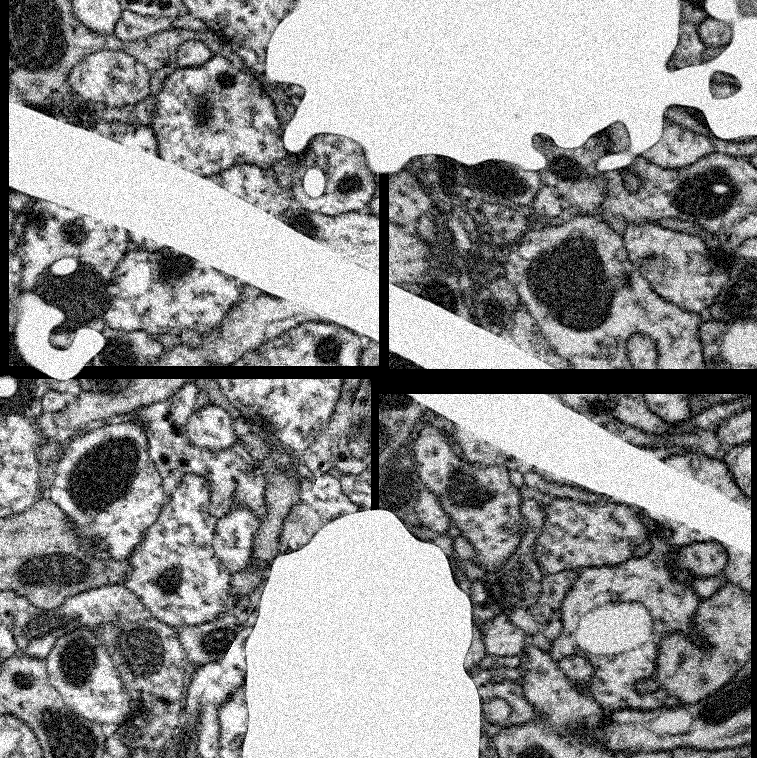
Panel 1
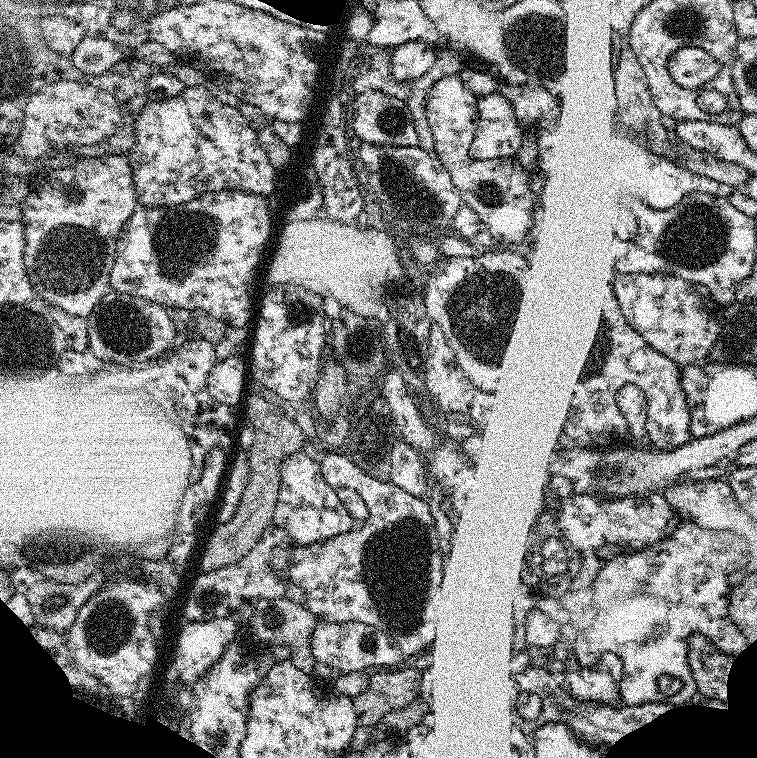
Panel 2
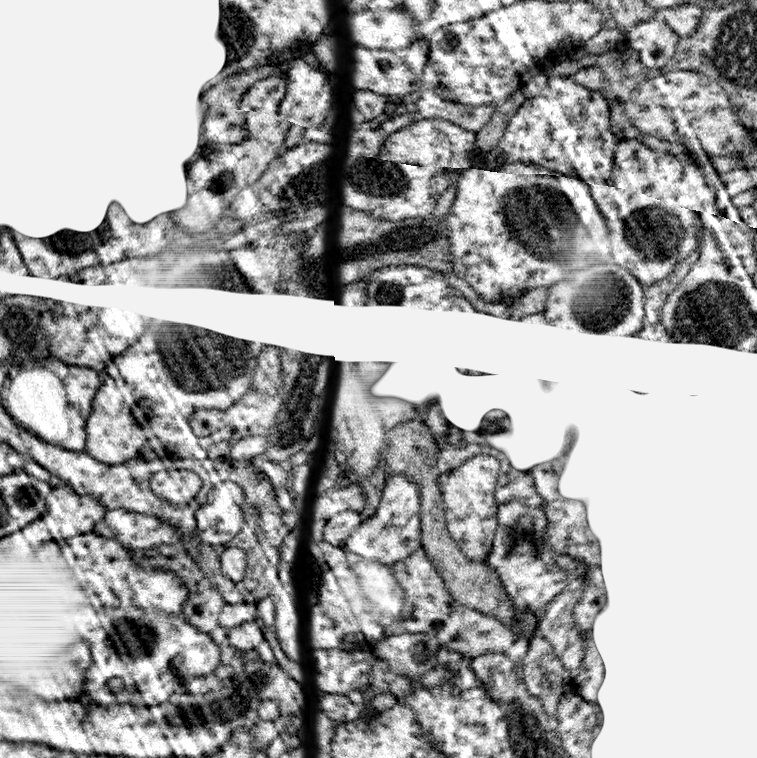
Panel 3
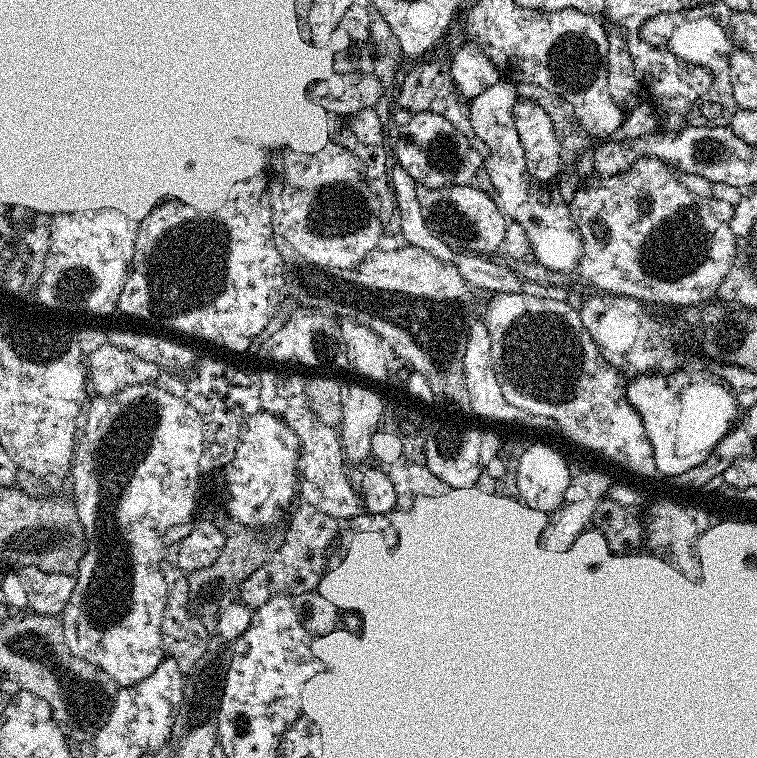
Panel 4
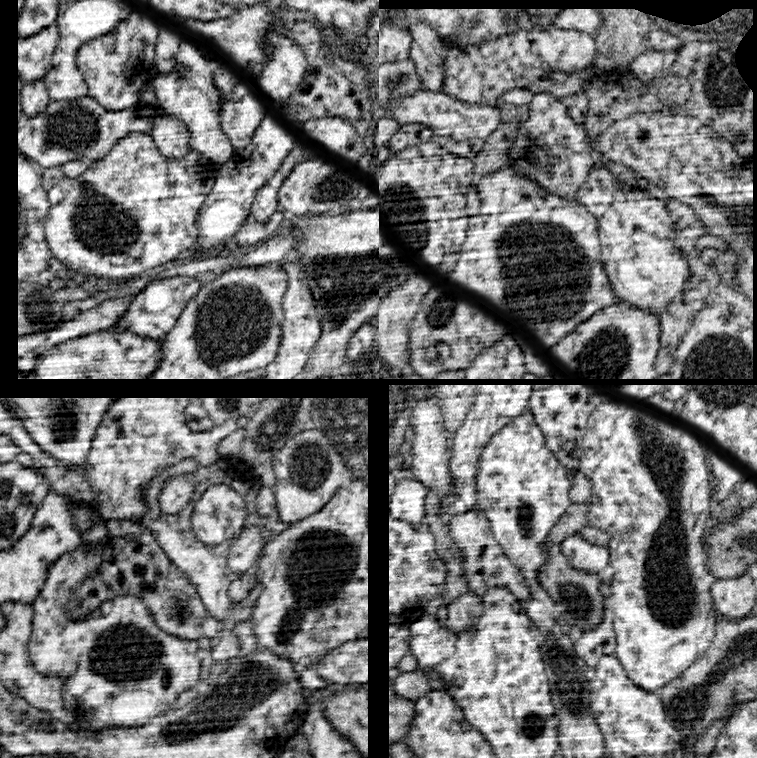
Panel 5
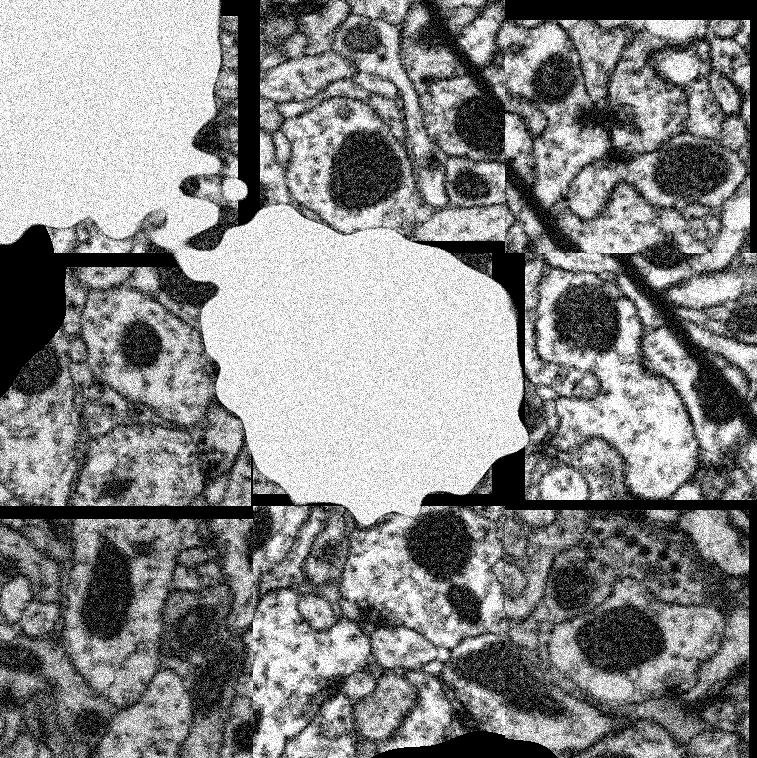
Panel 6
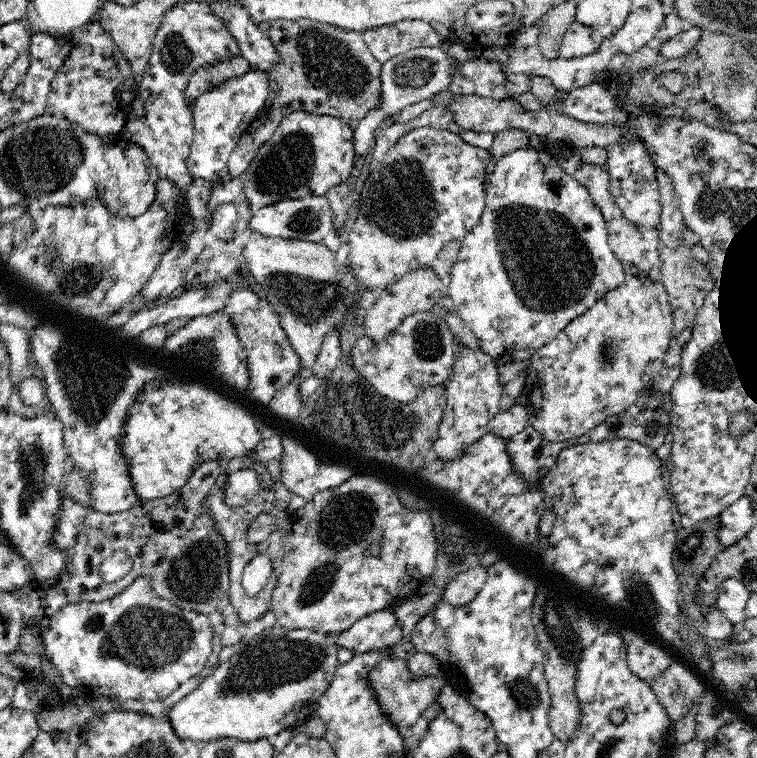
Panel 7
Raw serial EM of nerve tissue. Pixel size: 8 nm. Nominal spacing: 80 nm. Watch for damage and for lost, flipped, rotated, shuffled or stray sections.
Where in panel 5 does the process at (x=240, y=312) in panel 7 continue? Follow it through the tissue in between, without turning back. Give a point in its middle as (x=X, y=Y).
(x=300, y=328)

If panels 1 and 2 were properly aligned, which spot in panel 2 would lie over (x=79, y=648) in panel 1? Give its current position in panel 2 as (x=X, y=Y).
(x=107, y=624)

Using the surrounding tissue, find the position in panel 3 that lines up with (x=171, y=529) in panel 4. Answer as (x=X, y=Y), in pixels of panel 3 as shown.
(x=565, y=562)

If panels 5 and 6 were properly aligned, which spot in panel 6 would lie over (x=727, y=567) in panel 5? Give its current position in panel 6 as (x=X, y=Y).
(x=51, y=588)

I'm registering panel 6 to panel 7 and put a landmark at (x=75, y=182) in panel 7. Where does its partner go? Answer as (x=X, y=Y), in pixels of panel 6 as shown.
(x=648, y=191)

